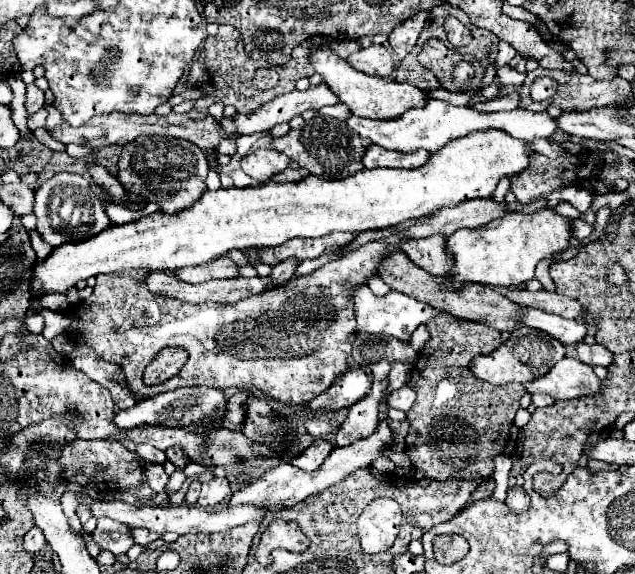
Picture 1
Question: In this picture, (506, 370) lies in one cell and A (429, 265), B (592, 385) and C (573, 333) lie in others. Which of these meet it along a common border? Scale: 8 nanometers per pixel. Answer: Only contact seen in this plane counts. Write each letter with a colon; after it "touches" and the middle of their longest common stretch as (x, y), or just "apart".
A: apart
B: touches (546, 373)
C: touches (546, 333)

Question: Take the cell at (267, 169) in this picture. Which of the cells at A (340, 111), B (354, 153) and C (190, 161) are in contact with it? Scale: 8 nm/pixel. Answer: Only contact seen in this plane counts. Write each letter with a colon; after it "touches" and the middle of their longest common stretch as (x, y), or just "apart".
A: apart
B: touches (281, 153)
C: apart

